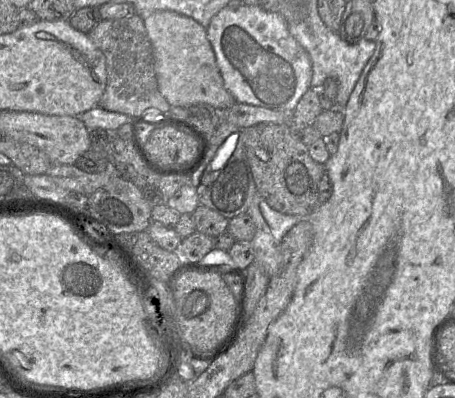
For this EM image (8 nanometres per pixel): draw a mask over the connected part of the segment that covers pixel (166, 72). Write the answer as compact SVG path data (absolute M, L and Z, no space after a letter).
M169 10L152 13L144 19L144 23L153 49L158 89L170 106L189 107L204 103L215 109L227 109L236 103L235 98L224 86L213 48L207 38L207 29L204 26L190 17Z

